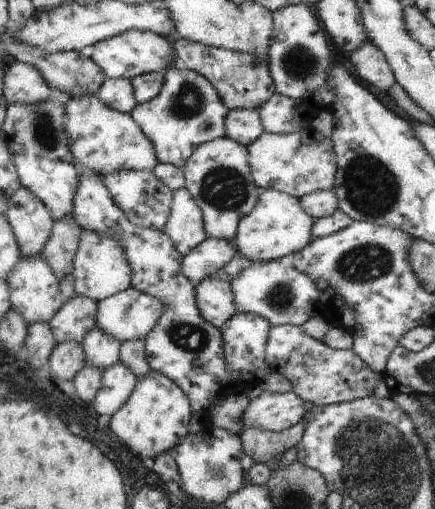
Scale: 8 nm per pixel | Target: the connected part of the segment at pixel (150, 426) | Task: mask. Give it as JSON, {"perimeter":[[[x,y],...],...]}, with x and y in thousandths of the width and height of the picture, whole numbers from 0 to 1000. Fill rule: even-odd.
{"perimeter":[[[338,729],[329,741],[310,741],[306,768],[292,776],[287,792],[255,815],[248,843],[260,851],[260,862],[278,866],[283,880],[301,890],[301,898],[315,898],[320,906],[347,908],[356,898],[366,898],[375,890],[395,890],[391,884],[398,878],[405,882],[411,870],[430,859],[430,833],[437,825],[437,813],[430,780],[402,756],[402,749],[370,737],[366,729]]]}

